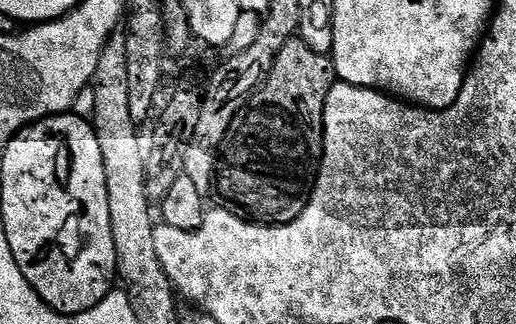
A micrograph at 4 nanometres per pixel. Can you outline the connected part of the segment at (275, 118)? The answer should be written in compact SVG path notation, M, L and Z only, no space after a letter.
M291 39L277 54L272 69L266 78L264 85L254 94L253 100L240 114L231 136L223 149L223 156L219 161L219 168L215 173L215 189L221 192L221 197L226 206L232 207L240 216L258 225L290 225L296 217L305 209L305 203L313 193L313 186L317 184L317 174L321 171L321 157L325 153L325 104L331 87L338 80L337 70L333 68L333 62L326 54L315 51L306 41Z

